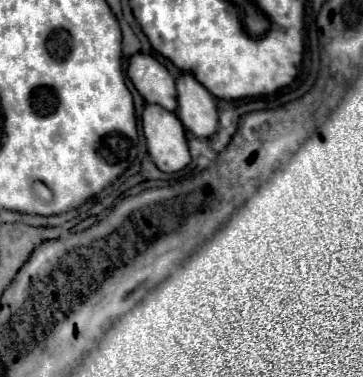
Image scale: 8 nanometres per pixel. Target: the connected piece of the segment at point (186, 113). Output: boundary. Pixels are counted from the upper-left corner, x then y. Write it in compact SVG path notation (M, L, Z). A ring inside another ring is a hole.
M184 73L176 79L178 89L178 109L182 125L196 137L210 137L218 127L216 101L210 91L194 79L194 75ZM212 97L212 99L210 99Z

